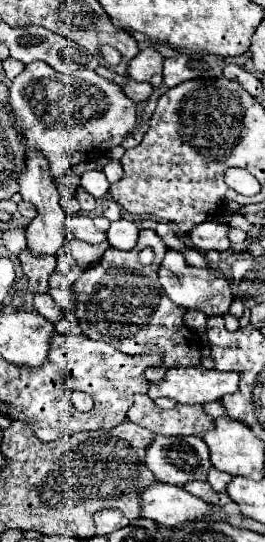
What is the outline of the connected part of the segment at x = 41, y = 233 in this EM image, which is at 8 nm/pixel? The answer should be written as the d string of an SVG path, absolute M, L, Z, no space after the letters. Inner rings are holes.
M25 149L25 169L23 169L23 173L19 175L17 181L19 181L19 187L21 187L19 193L23 195L23 199L31 201L37 207L37 213L39 213L27 227L27 247L33 251L33 255L41 255L41 253L55 255L65 241L67 215L63 213L63 209L59 205L59 191L53 183L47 157L41 151Z

